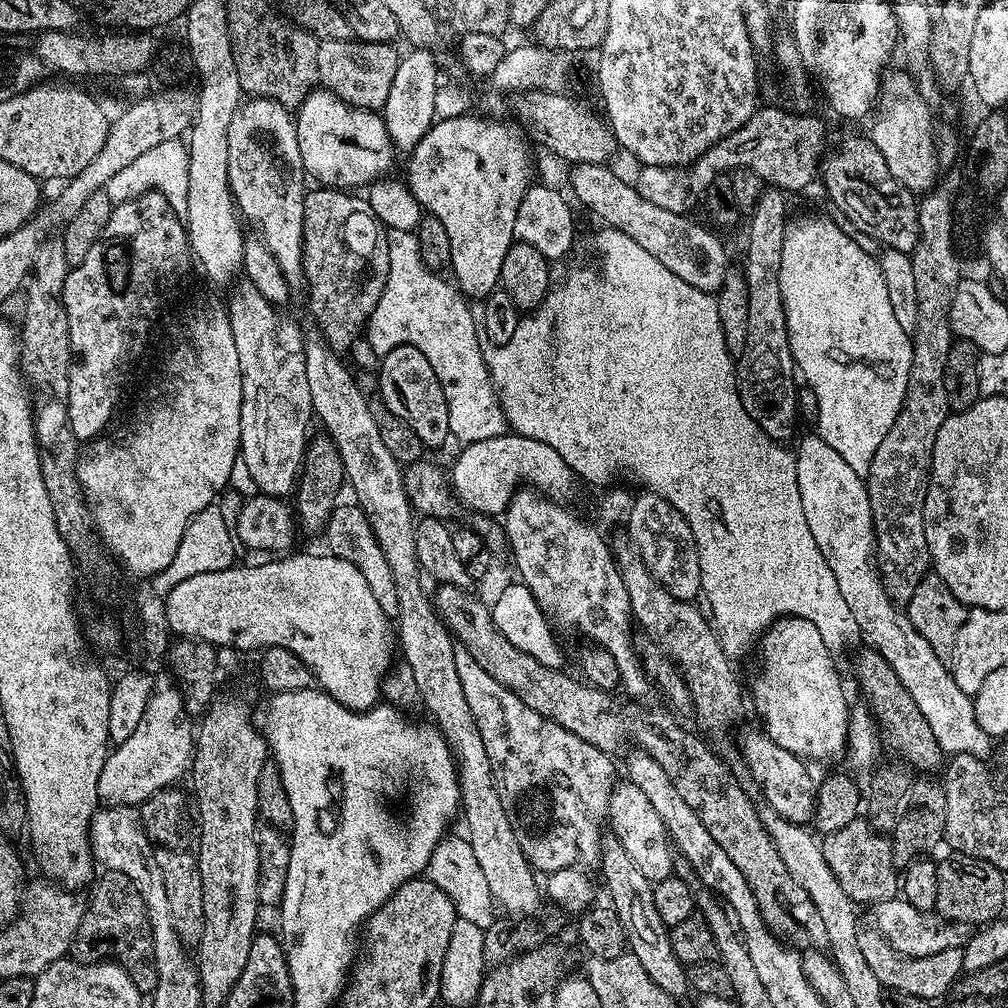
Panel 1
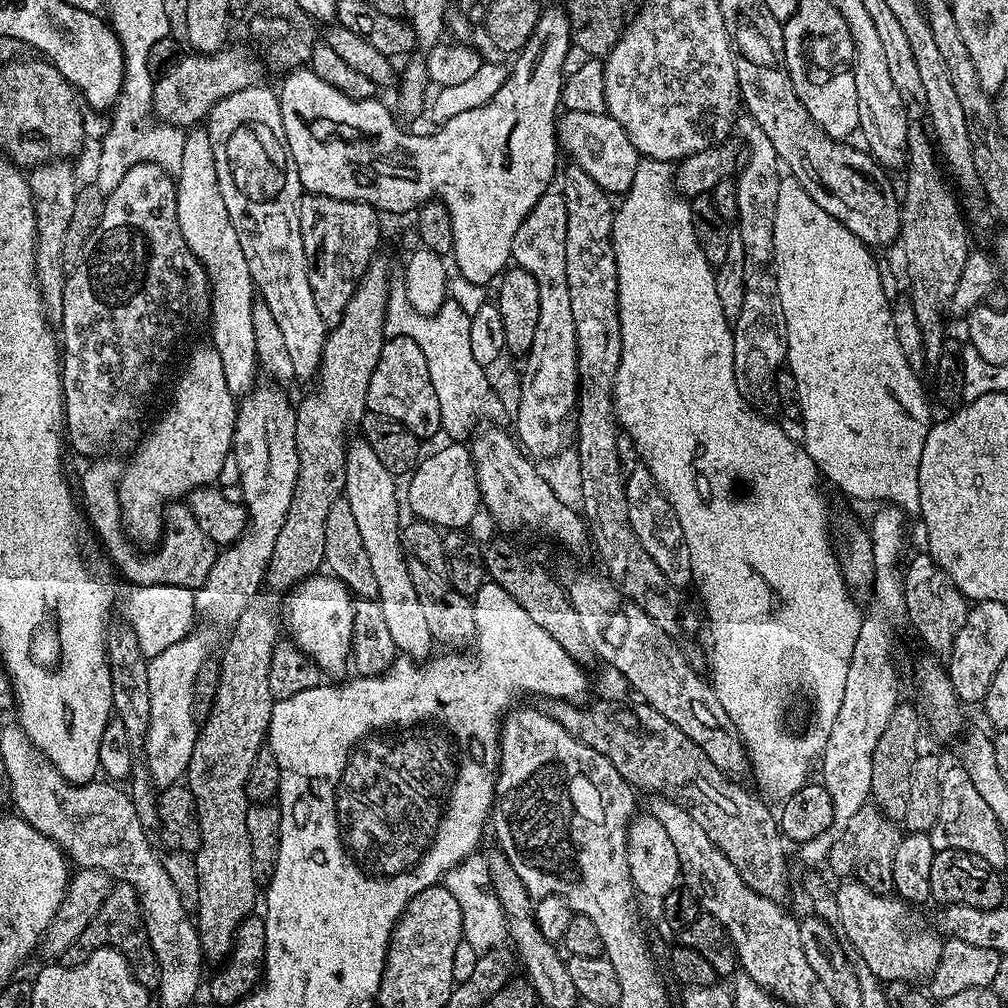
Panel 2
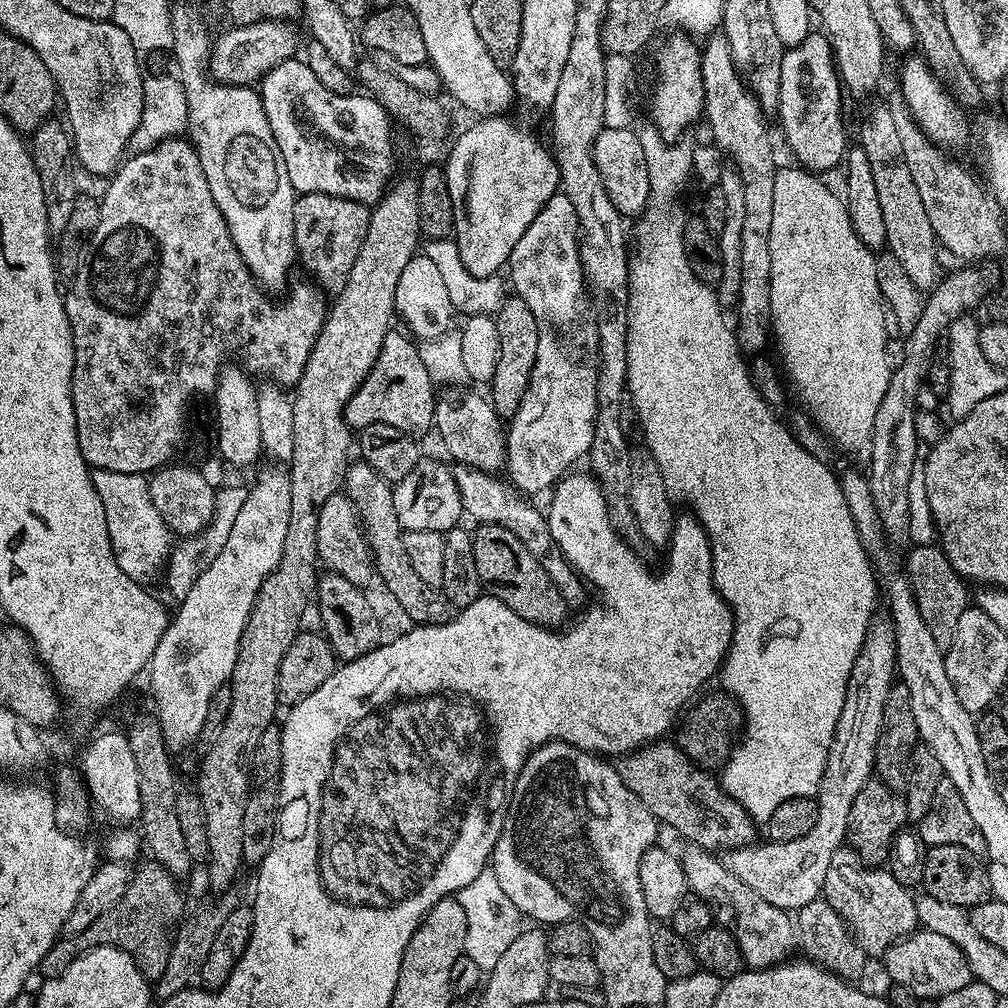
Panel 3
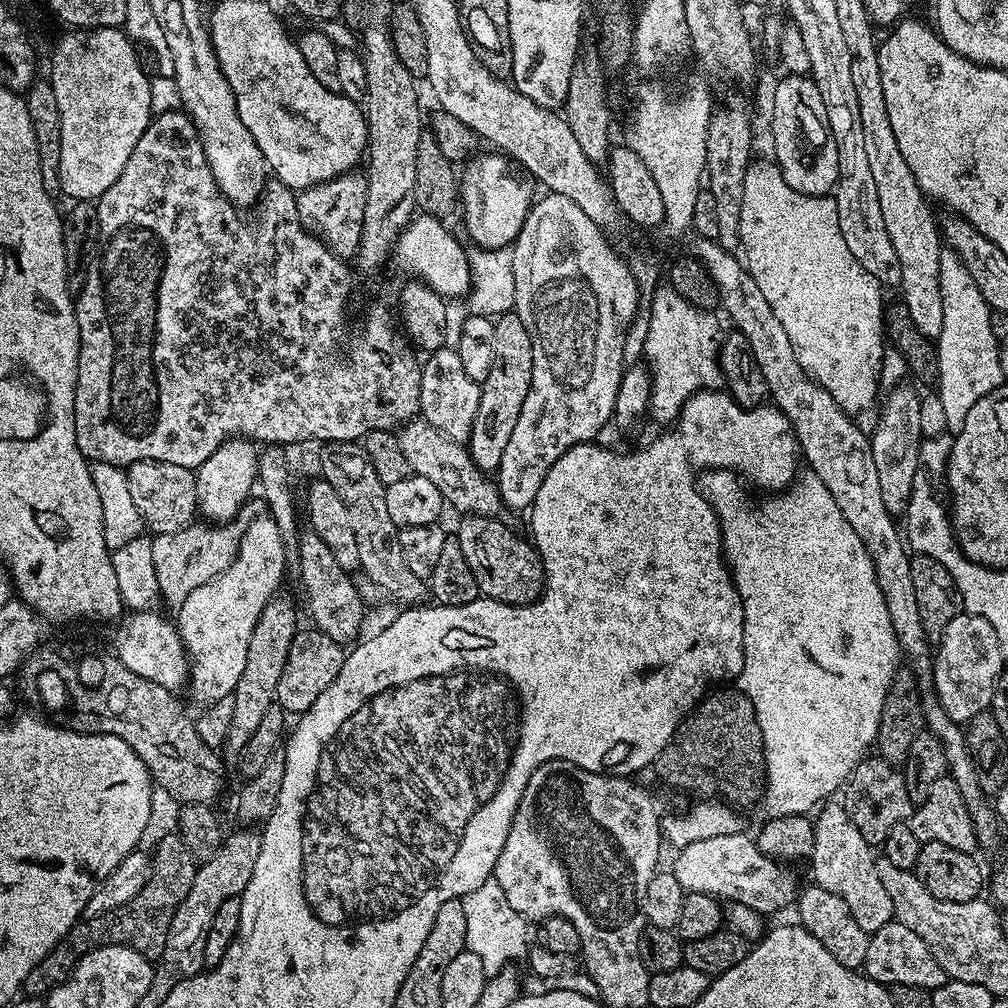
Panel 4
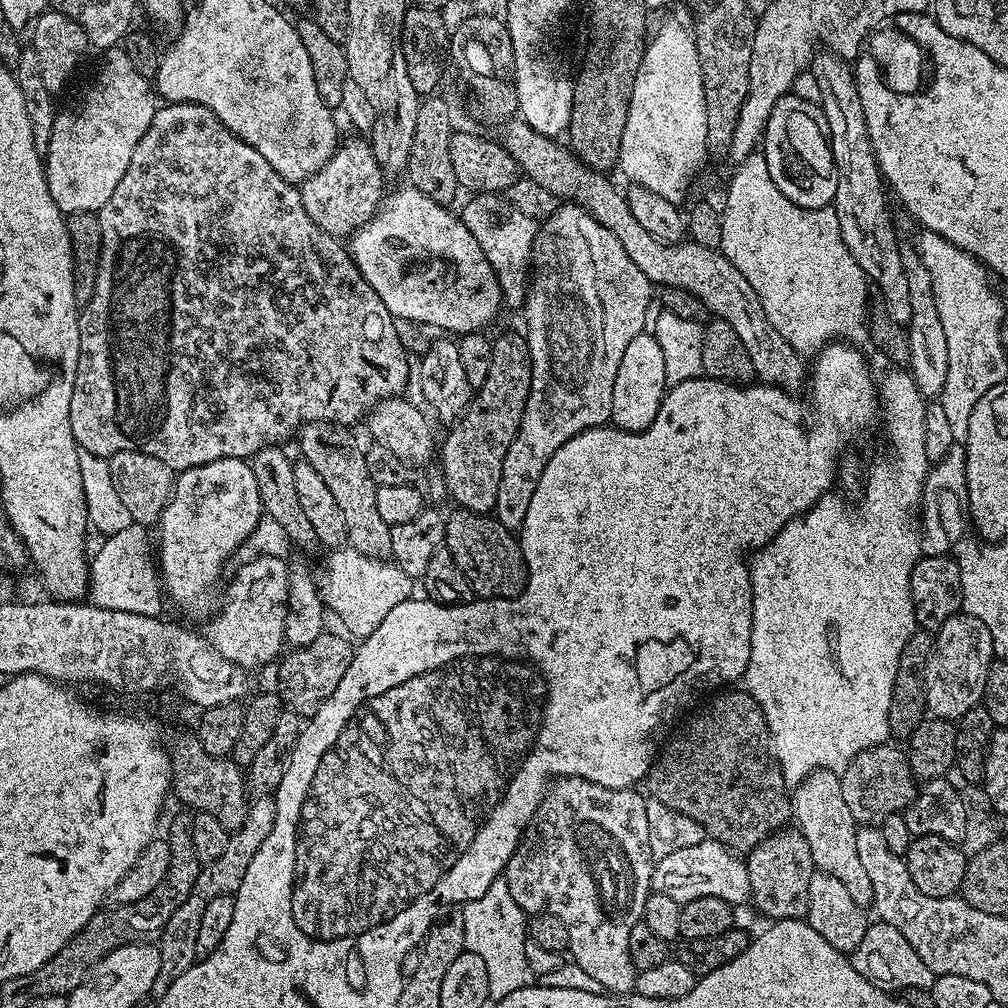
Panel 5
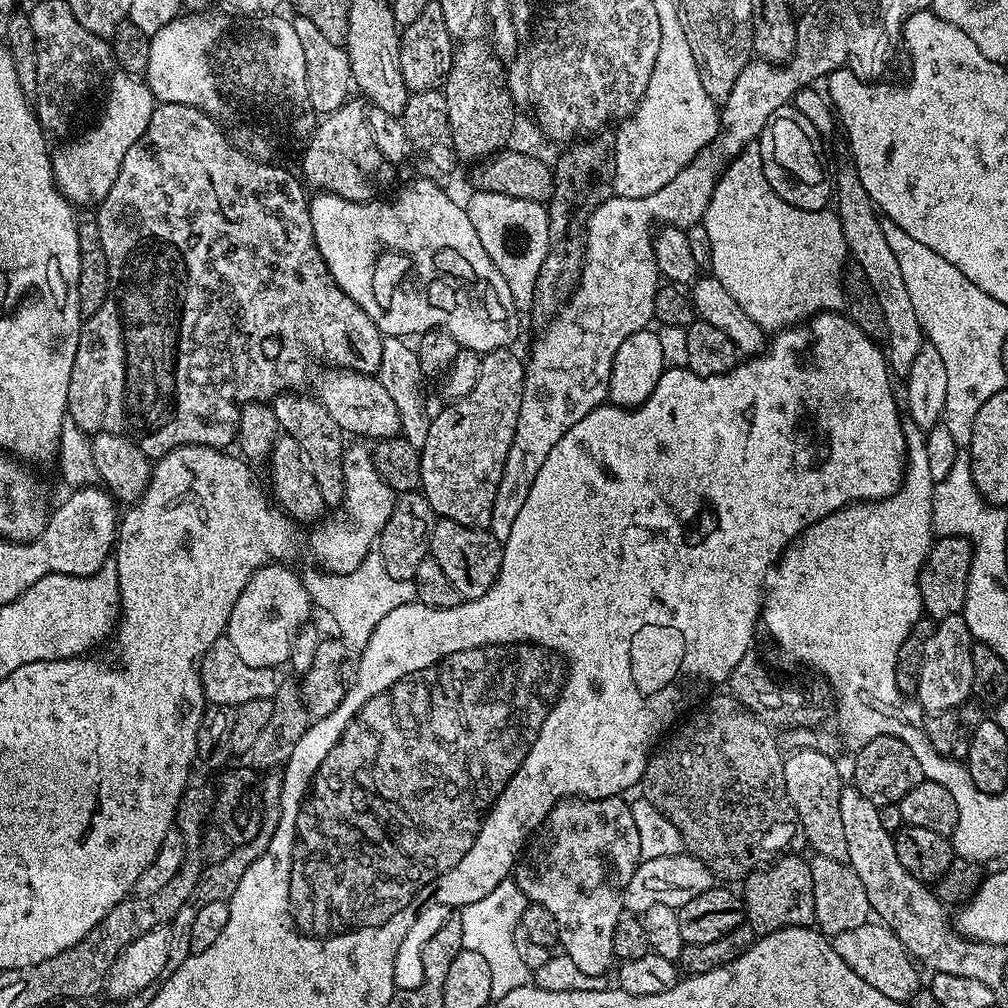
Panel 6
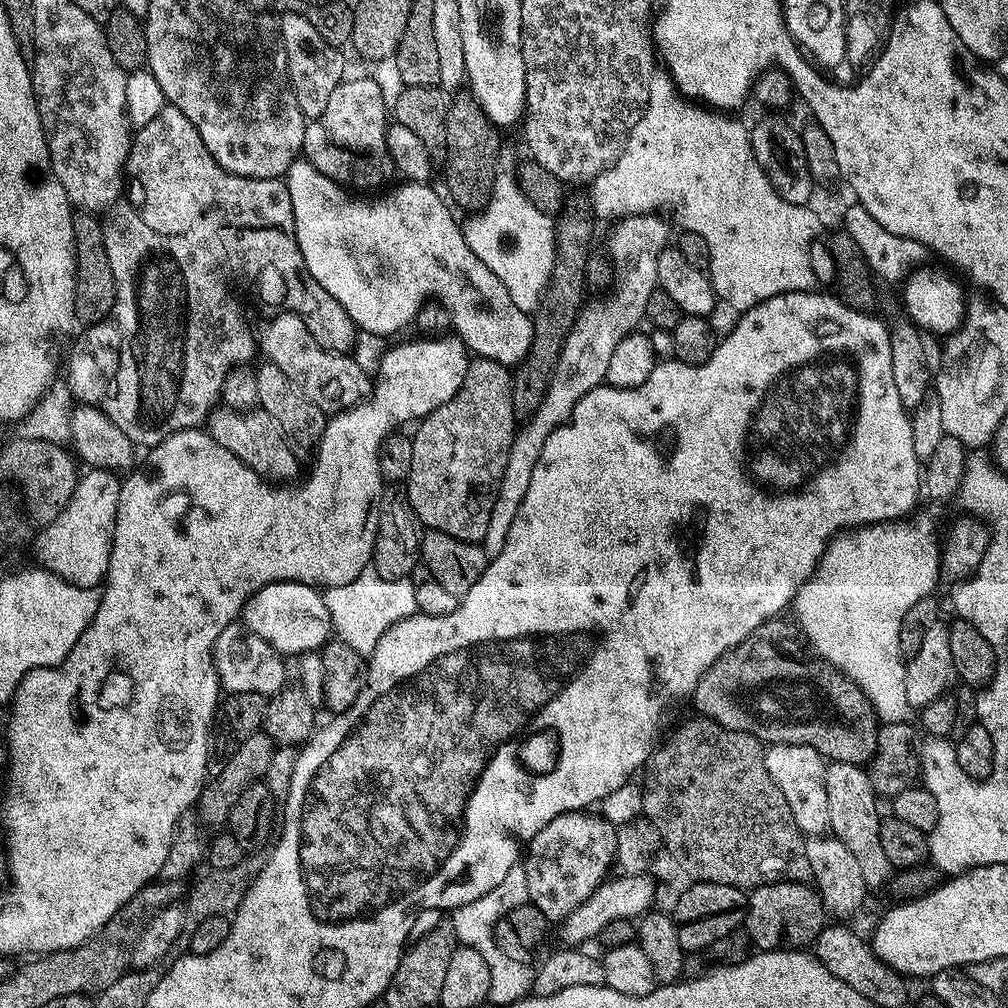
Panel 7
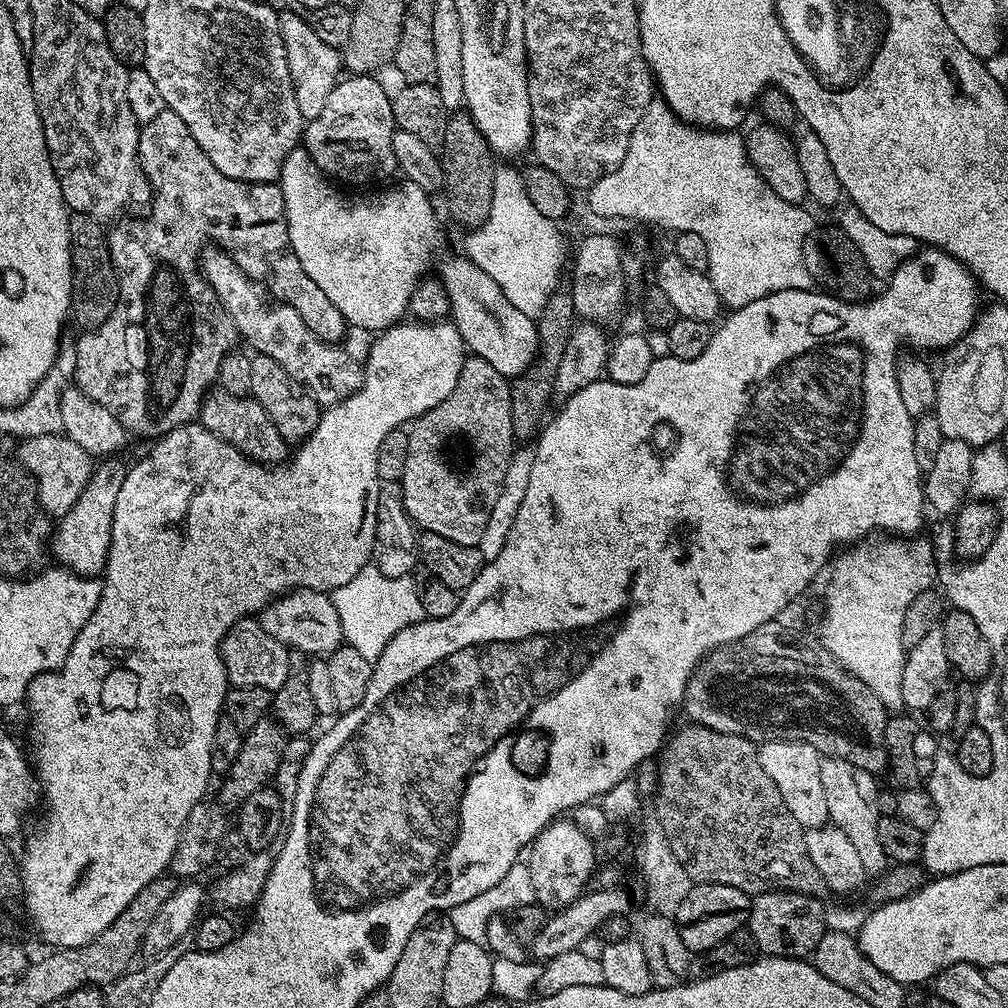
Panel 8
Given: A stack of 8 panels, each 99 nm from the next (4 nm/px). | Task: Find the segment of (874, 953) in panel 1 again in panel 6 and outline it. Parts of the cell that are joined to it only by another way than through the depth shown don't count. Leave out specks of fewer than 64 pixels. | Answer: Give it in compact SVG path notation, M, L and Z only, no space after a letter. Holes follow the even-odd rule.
M819 747L797 748L784 757L784 781L786 794L796 811L800 822L800 832L808 839L808 844L815 855L847 861L846 833L842 827L842 810L840 809L840 772L836 764L820 752Z

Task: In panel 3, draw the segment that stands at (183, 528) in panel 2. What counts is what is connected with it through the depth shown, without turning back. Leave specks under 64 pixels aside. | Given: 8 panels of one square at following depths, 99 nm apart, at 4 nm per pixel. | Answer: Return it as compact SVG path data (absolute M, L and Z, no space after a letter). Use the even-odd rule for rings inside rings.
M97 468L92 472L92 481L94 490L98 490L98 498L102 498L102 510L106 510L106 530L110 534L110 546L114 550L118 566L122 566L122 574L126 574L138 584L151 585L151 580L165 571L174 536L148 496L148 480L141 474L122 474Z

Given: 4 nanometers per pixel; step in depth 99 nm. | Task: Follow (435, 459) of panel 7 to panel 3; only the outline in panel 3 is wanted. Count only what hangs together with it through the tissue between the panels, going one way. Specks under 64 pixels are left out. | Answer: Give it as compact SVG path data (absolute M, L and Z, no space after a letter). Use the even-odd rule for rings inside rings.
M509 296L509 300L505 299L494 313L498 326L498 367L494 369L494 378L490 382L490 401L501 418L510 418L518 410L534 370L534 358L538 358L538 322L520 296Z

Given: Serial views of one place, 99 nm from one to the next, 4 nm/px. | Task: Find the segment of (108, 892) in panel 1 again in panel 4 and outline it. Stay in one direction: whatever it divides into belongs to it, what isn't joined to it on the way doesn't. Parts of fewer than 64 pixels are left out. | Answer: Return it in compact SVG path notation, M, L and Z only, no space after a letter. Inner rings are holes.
M168 832L156 844L156 852L152 856L152 876L142 886L142 890L126 906L118 906L106 914L89 916L81 919L73 926L63 940L26 974L24 979L23 995L28 998L44 998L52 989L57 988L65 978L71 974L76 963L87 952L93 952L102 946L114 946L121 944L127 948L138 950L153 962L160 959L160 955L166 950L166 938L170 930L170 922L182 906L186 894L190 894L190 886L194 886L194 874L198 865L196 859L186 850L186 842L175 832Z

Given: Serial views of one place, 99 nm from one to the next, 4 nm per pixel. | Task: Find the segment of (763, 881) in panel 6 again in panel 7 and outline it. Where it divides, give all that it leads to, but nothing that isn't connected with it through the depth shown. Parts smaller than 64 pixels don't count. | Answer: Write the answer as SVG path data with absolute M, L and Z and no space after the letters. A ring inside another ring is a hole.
M787 878L761 884L751 889L748 896L748 912L743 927L760 950L800 950L815 945L816 936L826 927L824 904L815 887Z

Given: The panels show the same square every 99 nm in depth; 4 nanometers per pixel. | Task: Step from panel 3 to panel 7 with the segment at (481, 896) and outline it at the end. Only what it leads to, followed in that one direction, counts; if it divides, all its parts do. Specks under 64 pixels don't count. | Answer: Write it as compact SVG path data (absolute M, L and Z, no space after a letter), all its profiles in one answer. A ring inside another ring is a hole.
M517 862L510 870L506 870L506 878L502 878L502 882L494 886L494 890L482 894L482 898L474 898L474 902L466 902L451 909L450 919L457 941L465 948L478 950L478 954L486 958L486 966L490 966L490 990L487 999L489 1005L511 1006L514 1002L525 999L532 991L533 965L510 958L510 954L500 949L496 941L497 922L503 916L510 916L516 907L527 903L529 899L526 890L526 870L523 863Z

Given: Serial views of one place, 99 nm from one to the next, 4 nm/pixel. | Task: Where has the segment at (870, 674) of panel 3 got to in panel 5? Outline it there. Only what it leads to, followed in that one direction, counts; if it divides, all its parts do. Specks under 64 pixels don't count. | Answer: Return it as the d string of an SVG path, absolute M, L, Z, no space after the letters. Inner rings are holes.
M705 838L696 846L677 850L674 854L657 859L652 870L651 891L674 898L680 905L694 898L711 896L722 898L733 906L747 905L752 894L747 863L733 849L726 848L711 838Z

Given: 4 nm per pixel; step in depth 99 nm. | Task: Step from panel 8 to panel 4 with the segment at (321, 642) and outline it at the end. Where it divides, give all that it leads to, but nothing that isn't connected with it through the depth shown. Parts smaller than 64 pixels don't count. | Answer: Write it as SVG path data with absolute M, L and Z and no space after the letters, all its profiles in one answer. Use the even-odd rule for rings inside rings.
M263 514L257 520L250 521L248 529L245 527L241 531L241 544L230 566L227 566L220 576L191 591L186 602L182 603L180 610L175 613L174 623L180 631L184 650L190 661L190 679L186 692L189 692L200 706L213 704L218 702L218 698L232 695L232 691L238 686L238 678L242 678L242 670L246 670L246 650L250 650L250 636L254 634L254 626L258 626L260 615L269 600L277 595L276 587L284 576L284 570L286 563L278 526L270 515Z

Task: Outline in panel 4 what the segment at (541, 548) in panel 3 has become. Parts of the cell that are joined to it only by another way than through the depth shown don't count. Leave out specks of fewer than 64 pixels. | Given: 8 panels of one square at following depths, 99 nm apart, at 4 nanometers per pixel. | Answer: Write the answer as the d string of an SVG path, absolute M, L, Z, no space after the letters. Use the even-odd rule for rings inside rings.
M417 418L408 421L399 429L398 437L402 446L402 454L406 454L409 469L422 478L430 478L434 486L438 486L441 496L449 505L452 504L460 514L470 516L499 517L502 512L500 489L495 479L489 478L479 466L472 461L467 447L463 443L452 440L440 430L436 430L430 422Z

